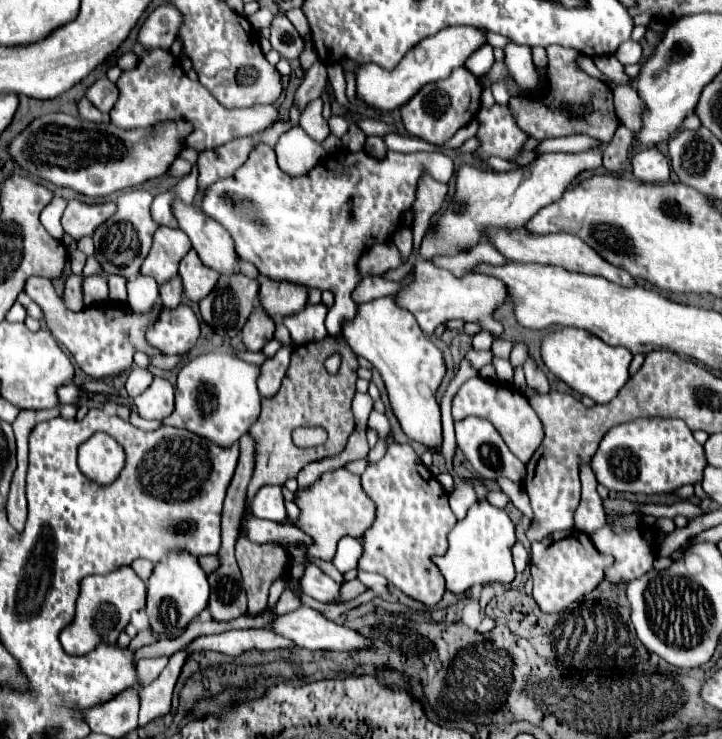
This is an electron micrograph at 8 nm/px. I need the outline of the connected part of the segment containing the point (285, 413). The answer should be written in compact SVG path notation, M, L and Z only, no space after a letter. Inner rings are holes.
M326 336L320 342L308 342L302 346L296 346L292 352L290 368L282 380L282 386L276 396L262 398L262 412L256 424L250 428L250 436L256 446L254 454L254 474L248 486L248 508L244 516L252 516L250 512L250 500L254 498L254 492L258 492L264 484L284 484L288 478L296 478L298 472L310 464L312 460L324 460L330 456L338 456L342 448L346 448L348 436L354 432L354 416L350 410L352 398L356 394L356 356L348 348L344 340L334 340L332 336ZM332 354L340 354L342 364L338 374L328 374L324 368L326 358ZM296 428L324 428L328 432L328 440L314 448L298 448L292 442L292 432Z

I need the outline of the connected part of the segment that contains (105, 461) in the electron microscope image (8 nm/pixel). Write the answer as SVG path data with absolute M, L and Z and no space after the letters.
M94 434L78 450L80 470L98 484L110 484L124 466L122 446L108 434Z

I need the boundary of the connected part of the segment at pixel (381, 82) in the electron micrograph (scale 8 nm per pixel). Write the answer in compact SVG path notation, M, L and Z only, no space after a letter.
M444 28L442 32L422 40L418 46L414 46L400 62L394 72L386 72L386 68L378 68L376 64L366 64L358 68L356 72L356 98L362 100L368 106L374 106L378 110L394 110L402 104L406 104L422 86L434 80L442 80L450 76L454 68L460 68L464 60L482 44L486 42L486 36L478 28Z

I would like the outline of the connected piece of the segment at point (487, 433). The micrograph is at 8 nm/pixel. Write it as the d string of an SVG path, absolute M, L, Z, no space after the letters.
M466 418L466 420L460 420L460 422L454 422L454 426L456 426L456 442L458 442L458 448L468 458L468 462L472 464L474 472L480 478L498 480L500 476L504 476L504 478L510 478L512 482L522 482L524 480L526 466L508 450L508 446L502 440L500 432L488 420Z

